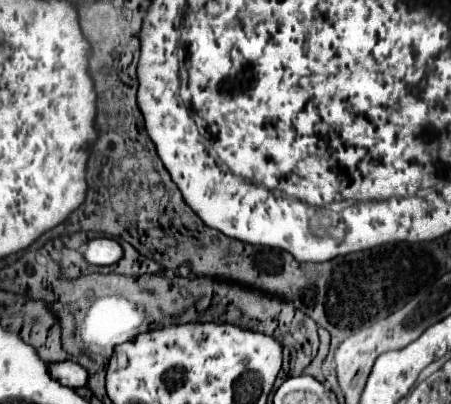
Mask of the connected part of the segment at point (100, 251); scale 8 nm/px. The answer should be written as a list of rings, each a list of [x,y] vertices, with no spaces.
[[[94,237],[84,243],[82,255],[90,265],[112,265],[122,257],[122,247],[114,239]]]

